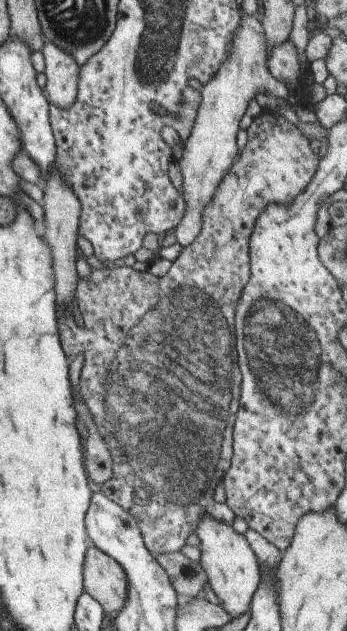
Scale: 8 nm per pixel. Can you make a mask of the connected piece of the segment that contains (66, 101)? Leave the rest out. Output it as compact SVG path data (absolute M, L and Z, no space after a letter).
M53 42L43 44L40 52L45 64L43 73L46 78L46 86L43 90L49 96L49 104L62 109L69 108L75 102L78 91L78 64L70 54L67 54L62 48L57 48Z

